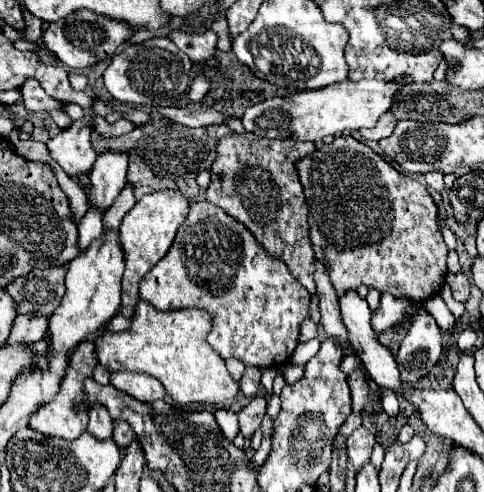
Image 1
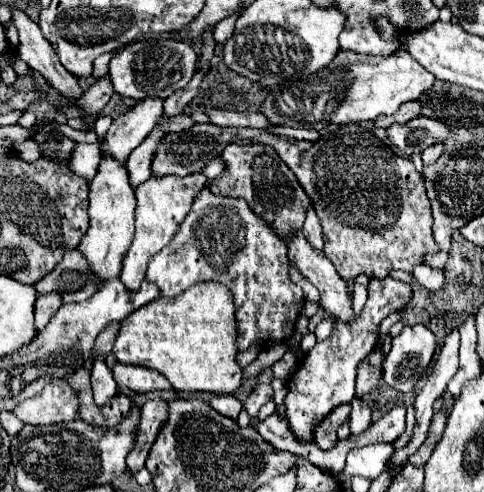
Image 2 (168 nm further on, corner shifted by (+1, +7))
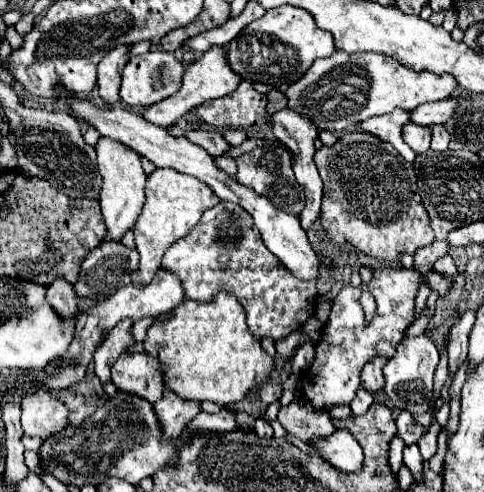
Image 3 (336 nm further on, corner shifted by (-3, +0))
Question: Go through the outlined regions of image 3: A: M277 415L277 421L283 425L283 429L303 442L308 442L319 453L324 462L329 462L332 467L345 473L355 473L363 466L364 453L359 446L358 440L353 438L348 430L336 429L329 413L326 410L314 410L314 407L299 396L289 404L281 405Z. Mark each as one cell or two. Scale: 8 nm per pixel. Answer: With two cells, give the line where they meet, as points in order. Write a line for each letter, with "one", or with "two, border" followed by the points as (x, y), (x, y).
A: two, border (336, 430), (329, 436), (312, 438), (308, 442)

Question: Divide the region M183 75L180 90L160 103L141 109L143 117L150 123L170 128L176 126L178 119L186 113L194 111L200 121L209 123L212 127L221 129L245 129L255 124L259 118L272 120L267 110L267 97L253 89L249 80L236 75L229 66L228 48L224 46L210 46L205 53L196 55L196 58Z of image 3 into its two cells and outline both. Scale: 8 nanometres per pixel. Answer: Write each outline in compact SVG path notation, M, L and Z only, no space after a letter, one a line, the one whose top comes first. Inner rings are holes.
M210 46L205 53L196 55L196 58L189 67L186 68L183 75L180 90L176 95L171 95L168 99L162 99L160 103L154 103L150 107L141 109L143 117L150 123L170 128L176 126L178 119L186 113L192 112L203 103L212 99L220 99L231 95L231 92L237 90L242 77L236 75L233 68L229 66L228 48L224 46Z
M242 79L237 90L220 99L203 103L194 113L200 121L221 129L245 129L255 124L259 118L272 120L267 110L267 97L253 89L249 80Z

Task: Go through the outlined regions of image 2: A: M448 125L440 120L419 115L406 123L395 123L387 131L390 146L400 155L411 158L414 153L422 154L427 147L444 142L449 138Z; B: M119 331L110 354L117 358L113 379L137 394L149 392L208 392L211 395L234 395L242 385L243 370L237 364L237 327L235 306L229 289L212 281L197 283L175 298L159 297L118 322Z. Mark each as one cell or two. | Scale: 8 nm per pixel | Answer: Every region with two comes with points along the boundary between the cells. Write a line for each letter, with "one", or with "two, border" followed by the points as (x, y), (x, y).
A: one
B: two, border (117, 362), (143, 365), (156, 369), (170, 383), (172, 389)

